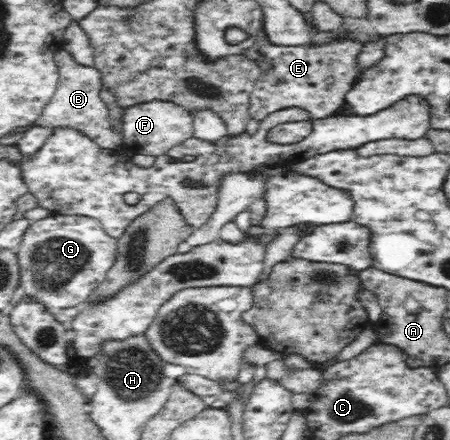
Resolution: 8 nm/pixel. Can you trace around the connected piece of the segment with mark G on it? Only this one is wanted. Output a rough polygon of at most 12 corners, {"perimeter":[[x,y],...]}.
{"perimeter":[[93,218],[32,221],[20,301],[82,307],[118,254]]}

